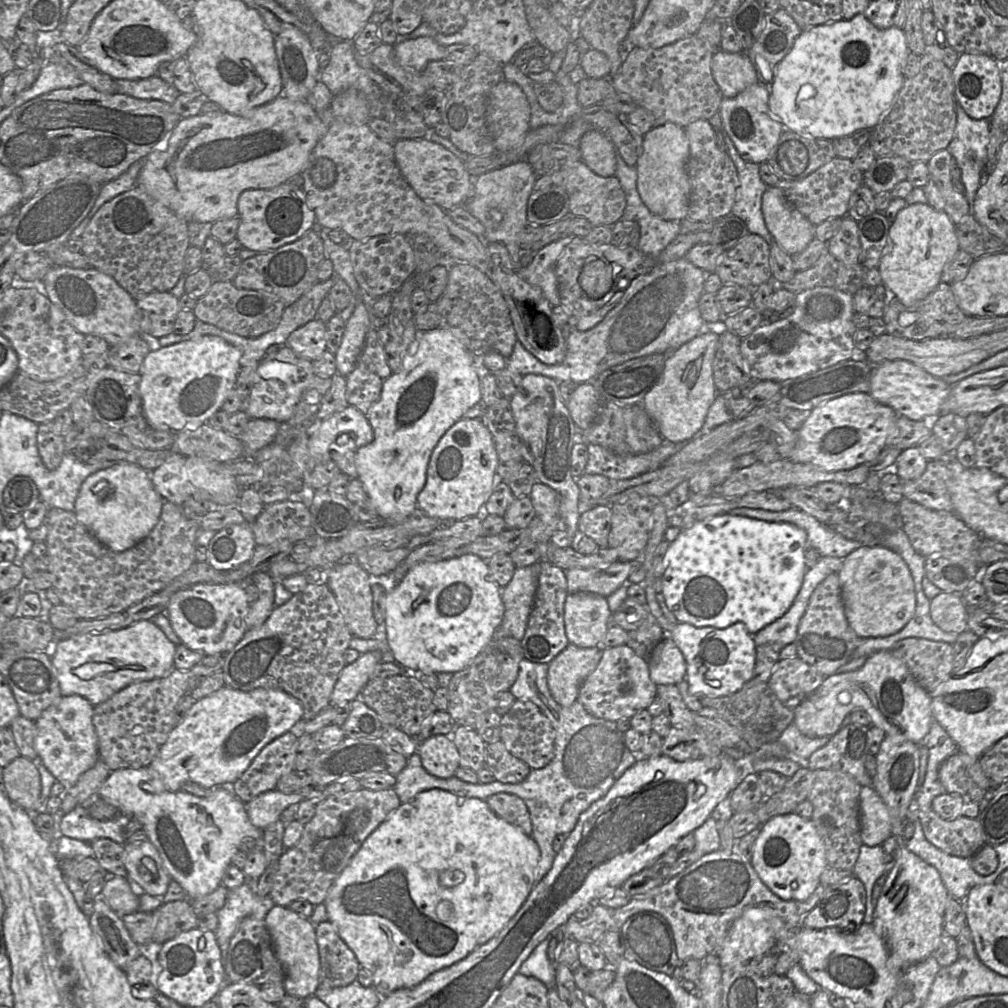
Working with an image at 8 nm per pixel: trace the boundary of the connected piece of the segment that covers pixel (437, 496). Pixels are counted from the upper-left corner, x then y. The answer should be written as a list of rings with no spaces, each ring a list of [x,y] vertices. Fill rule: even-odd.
[[[462,418],[447,430],[434,448],[427,468],[425,486],[417,496],[417,508],[429,517],[452,521],[484,513],[484,505],[498,480],[497,467],[498,455],[487,426],[481,419]]]

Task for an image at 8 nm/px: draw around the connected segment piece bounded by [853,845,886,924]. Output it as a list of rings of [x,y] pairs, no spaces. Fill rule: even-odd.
[[[882,845],[860,847],[859,857],[853,868],[854,876],[864,885],[866,890],[866,912],[864,924],[873,922],[873,902],[872,891],[876,881],[886,873],[886,863],[884,862],[885,852]]]

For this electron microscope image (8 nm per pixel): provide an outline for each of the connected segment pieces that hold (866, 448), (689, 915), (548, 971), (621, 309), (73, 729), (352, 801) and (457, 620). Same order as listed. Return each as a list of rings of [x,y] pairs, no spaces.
[[[855,392],[828,400],[810,411],[797,430],[790,460],[811,463],[827,471],[850,469],[872,461],[886,447],[898,414],[875,400],[870,393]]]
[[[720,849],[703,855],[684,871],[653,890],[632,897],[625,906],[609,908],[598,905],[587,919],[578,920],[571,917],[558,930],[562,931],[564,937],[572,938],[578,944],[598,944],[603,934],[619,931],[630,916],[640,911],[653,911],[661,914],[669,923],[678,958],[682,962],[689,959],[701,961],[708,954],[716,954],[716,949],[728,928],[742,915],[753,921],[778,917],[787,927],[802,927],[804,918],[822,901],[829,888],[820,884],[806,901],[782,900],[761,881],[745,857],[737,851]]]
[[[550,935],[539,943],[529,957],[521,964],[518,973],[540,980],[548,989],[555,989],[555,965],[547,956]]]
[[[685,257],[659,263],[649,273],[632,279],[620,302],[604,319],[587,331],[573,330],[567,337],[564,360],[548,365],[538,360],[521,344],[514,345],[508,368],[523,376],[538,374],[559,382],[592,383],[603,371],[639,357],[674,352],[677,348],[705,331],[699,300],[704,293],[707,272]]]
[[[79,695],[62,696],[35,721],[35,748],[38,759],[56,781],[69,788],[99,759],[98,738],[93,725],[94,706]]]
[[[394,788],[384,790],[359,790],[344,795],[326,797],[316,805],[312,819],[304,824],[299,841],[295,846],[285,849],[278,859],[278,868],[269,892],[275,905],[287,907],[293,901],[304,899],[314,906],[324,902],[328,890],[348,865],[353,855],[359,850],[364,840],[401,804]]]
[[[466,554],[412,567],[385,597],[386,639],[395,663],[424,673],[456,673],[464,669],[492,640],[502,623],[505,612],[502,590],[492,580],[487,561],[477,555]]]

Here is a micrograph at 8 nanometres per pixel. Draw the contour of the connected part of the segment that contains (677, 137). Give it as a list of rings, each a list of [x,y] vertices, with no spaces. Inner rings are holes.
[[[669,122],[644,134],[643,151],[636,163],[637,191],[648,209],[664,220],[681,221],[688,216],[688,158],[689,142],[684,128]]]

